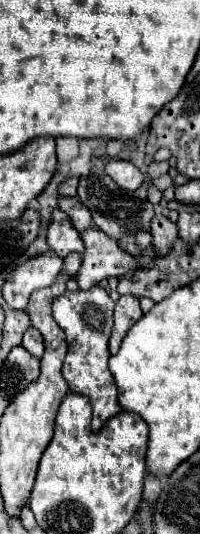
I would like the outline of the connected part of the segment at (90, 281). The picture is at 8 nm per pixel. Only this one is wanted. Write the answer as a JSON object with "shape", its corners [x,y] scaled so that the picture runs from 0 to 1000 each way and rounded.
{"shape":[[[455,425],[405,436],[425,455],[415,493],[375,515],[395,541],[445,541],[515,522],[595,519],[625,511],[675,511],[695,504],[685,489],[645,474],[625,474],[585,451],[495,429]]]}

